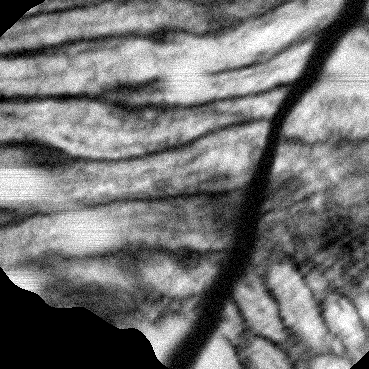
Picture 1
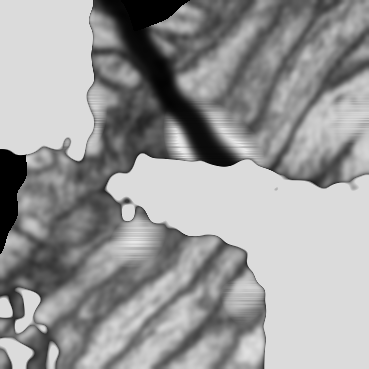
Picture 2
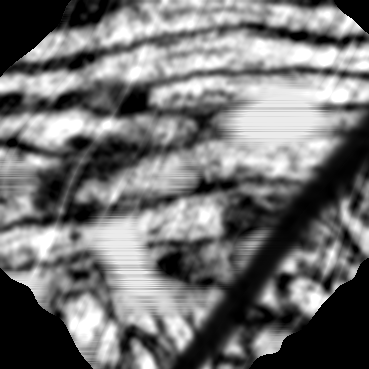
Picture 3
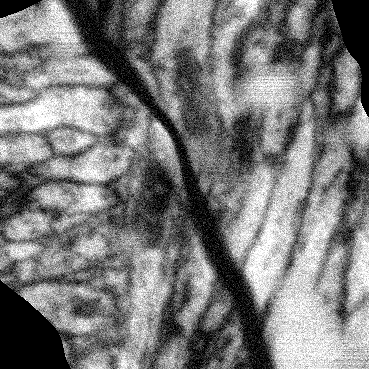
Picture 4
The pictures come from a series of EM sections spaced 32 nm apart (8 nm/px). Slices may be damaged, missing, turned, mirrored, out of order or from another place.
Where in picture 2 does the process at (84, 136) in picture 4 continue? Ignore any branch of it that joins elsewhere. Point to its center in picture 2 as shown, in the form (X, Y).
(112, 66)

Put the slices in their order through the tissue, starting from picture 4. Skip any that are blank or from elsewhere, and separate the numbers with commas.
4, 3, 1, 2

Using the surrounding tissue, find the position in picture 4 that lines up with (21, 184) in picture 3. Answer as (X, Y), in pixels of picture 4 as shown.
(209, 2)

